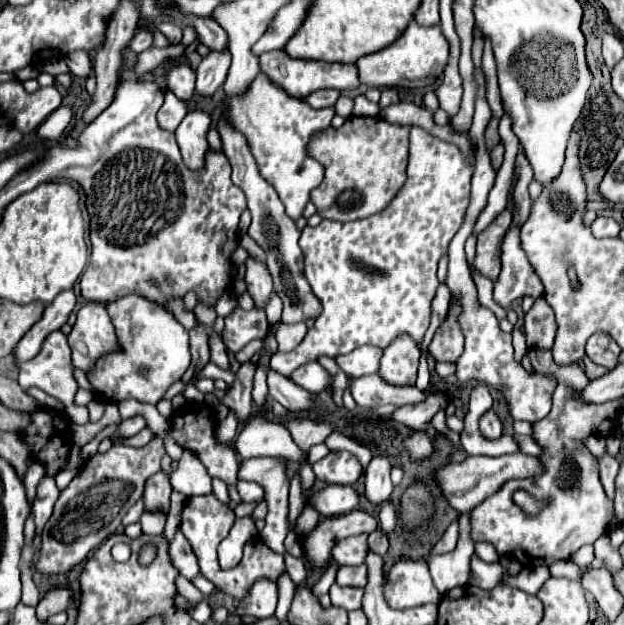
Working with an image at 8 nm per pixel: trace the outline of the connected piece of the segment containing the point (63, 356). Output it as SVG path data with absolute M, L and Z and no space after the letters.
M56 330L52 332L44 344L42 344L42 350L36 358L24 362L20 366L20 374L18 374L18 384L22 390L28 390L30 386L36 386L40 390L44 390L46 394L58 398L64 406L66 406L66 412L71 421L75 424L85 424L89 422L89 412L86 406L77 406L74 403L74 394L78 390L78 384L74 380L74 366L72 366L72 360L70 360L70 348L68 348L68 338Z

